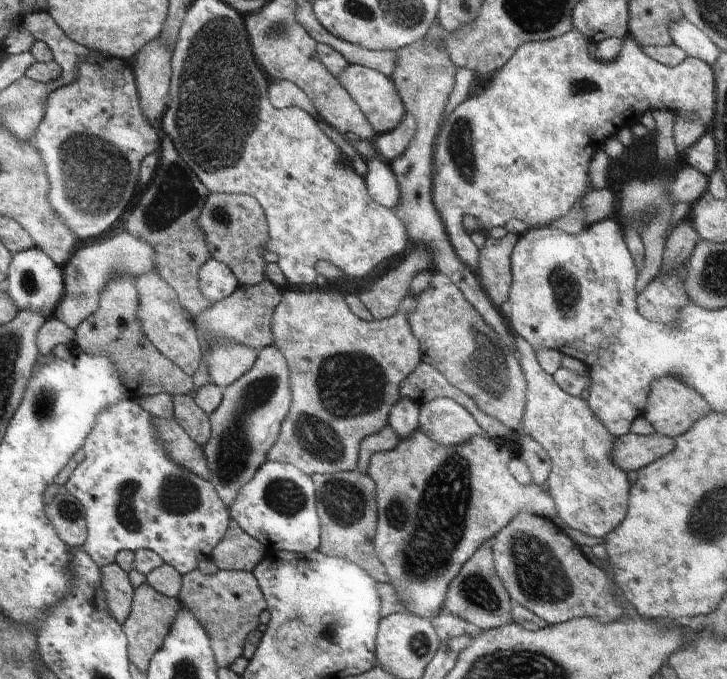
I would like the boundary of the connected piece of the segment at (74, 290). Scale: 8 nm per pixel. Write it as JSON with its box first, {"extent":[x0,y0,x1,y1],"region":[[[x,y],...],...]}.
{"extent":[54,232,158,329],"region":[[[123,232],[110,238],[110,240],[100,241],[98,244],[92,244],[92,246],[84,246],[80,250],[76,250],[72,254],[72,258],[68,260],[68,263],[62,266],[62,276],[64,280],[64,294],[63,298],[58,300],[56,308],[54,308],[54,319],[64,322],[70,329],[76,329],[86,318],[89,318],[94,312],[99,310],[99,298],[100,292],[106,290],[106,284],[116,280],[116,278],[124,278],[124,276],[130,276],[130,278],[137,279],[142,274],[148,274],[150,270],[158,270],[153,264],[154,262],[154,250],[152,246],[148,246],[146,242],[142,242],[142,238],[134,238],[130,232]]]}

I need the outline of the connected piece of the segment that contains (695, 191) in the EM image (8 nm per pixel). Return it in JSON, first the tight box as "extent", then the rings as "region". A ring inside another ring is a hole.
{"extent":[668,163,709,203],"region":[[[683,163],[679,166],[675,181],[668,188],[670,200],[677,203],[696,203],[696,200],[708,191],[709,178],[702,172],[694,170],[689,165]]]}

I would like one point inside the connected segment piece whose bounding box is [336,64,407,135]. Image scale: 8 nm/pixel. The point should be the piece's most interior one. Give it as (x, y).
(374, 94)

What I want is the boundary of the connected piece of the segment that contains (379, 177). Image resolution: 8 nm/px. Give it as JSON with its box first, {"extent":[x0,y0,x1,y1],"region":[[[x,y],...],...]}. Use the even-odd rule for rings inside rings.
{"extent":[364,158,400,208],"region":[[[379,158],[365,162],[368,165],[368,174],[364,178],[370,198],[385,208],[396,208],[400,200],[400,188],[389,164]]]}

